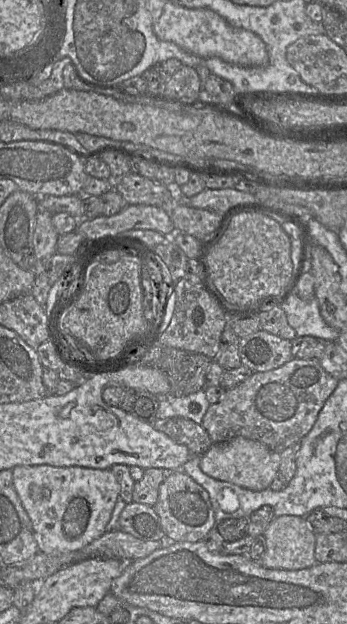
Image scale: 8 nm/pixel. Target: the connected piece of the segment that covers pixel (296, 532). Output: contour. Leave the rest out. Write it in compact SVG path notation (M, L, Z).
M290 515L274 517L261 540L264 542L265 551L259 563L265 568L299 570L317 563L314 555L316 536L304 517Z

